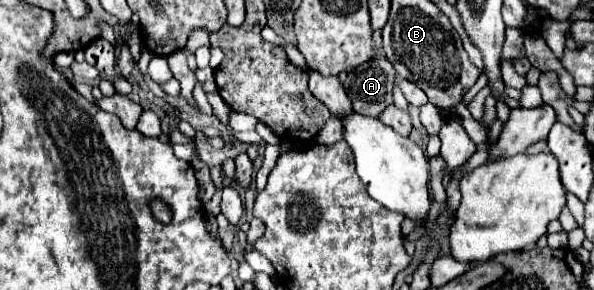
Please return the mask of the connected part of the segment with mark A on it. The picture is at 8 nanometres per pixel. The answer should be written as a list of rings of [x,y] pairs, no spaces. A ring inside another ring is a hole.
[[[379,54],[349,72],[343,86],[355,112],[377,118],[389,104],[393,104],[395,68],[383,54]]]

